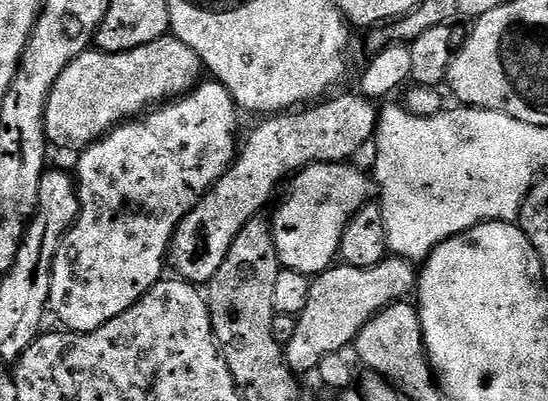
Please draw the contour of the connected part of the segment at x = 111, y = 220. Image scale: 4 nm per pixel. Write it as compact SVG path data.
M212 78L209 79L209 84L204 84L205 82L197 83L196 87L192 89L191 92L179 97L173 98L149 111L147 114L141 115L139 118L133 118L125 123L116 125L115 128L112 129L108 135L102 137L101 140L96 141L94 144L88 145L87 148L83 149L79 153L80 161L76 164L76 172L74 171L74 179L78 185L76 193L78 194L78 198L80 199L80 213L76 215L76 220L72 223L71 228L68 229L67 234L62 238L60 245L58 246L58 252L54 254L54 264L52 266L52 277L50 278L50 298L48 299L48 307L50 309L51 315L56 315L58 319L61 320L63 327L67 329L69 332L93 332L94 330L98 330L98 326L106 326L106 322L110 322L110 318L118 318L118 314L122 314L126 310L130 310L130 306L134 306L137 304L140 299L149 292L149 290L160 283L162 277L165 275L164 272L164 264L166 268L166 261L170 256L170 249L172 247L172 236L176 233L176 228L182 222L182 218L186 214L190 214L194 209L196 209L197 204L200 203L201 200L204 199L204 195L208 193L208 191L213 188L217 182L219 182L222 177L224 177L224 173L228 171L232 166L233 160L236 159L238 155L238 143L236 144L236 127L239 126L240 120L236 115L238 115L238 109L236 107L236 99L232 97L229 92L226 90L226 86L221 84L219 80Z

